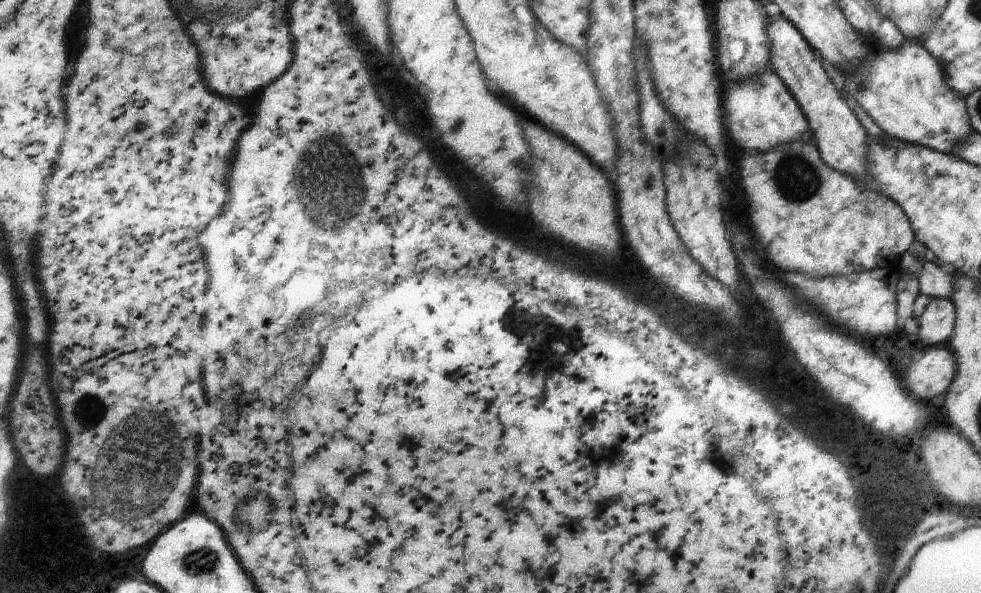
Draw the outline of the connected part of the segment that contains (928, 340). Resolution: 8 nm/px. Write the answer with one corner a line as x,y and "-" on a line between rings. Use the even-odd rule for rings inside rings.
930,297
924,312
919,316
920,342
926,346
940,347
949,342
954,330
956,313
950,299

